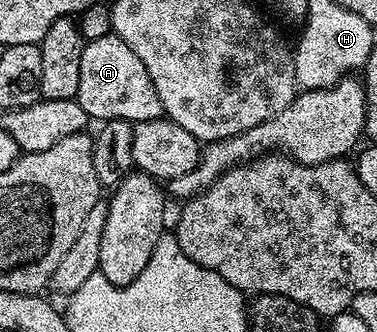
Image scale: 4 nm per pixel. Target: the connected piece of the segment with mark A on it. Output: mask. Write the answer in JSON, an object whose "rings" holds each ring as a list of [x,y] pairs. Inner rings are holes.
{"rings":[[[115,34],[106,38],[94,38],[85,43],[82,50],[82,70],[78,70],[78,94],[76,101],[86,114],[96,122],[106,120],[158,120],[164,116],[164,107],[142,66],[142,58],[122,42]]]}

